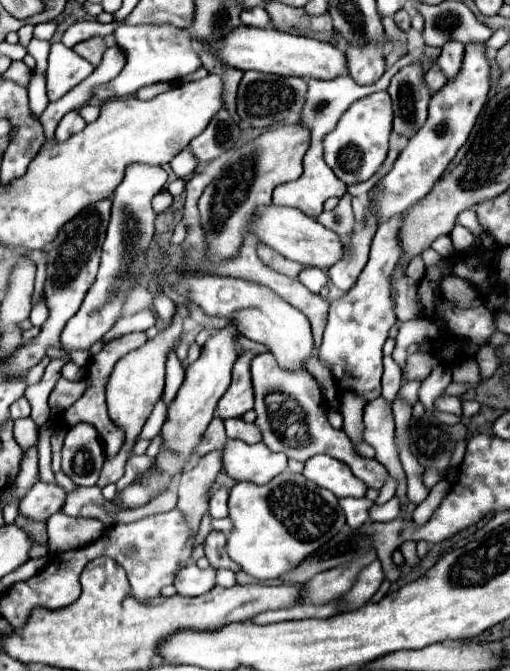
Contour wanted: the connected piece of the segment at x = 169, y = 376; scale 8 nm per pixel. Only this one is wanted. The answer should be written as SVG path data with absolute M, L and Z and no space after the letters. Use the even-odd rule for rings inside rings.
M174 353L168 355L168 373L166 373L166 389L164 389L164 403L166 407L170 407L170 403L174 401L180 385L184 381L184 369L178 361L178 357Z

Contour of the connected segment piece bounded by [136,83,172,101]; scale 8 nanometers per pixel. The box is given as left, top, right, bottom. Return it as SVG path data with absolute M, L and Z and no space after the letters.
M170 83L148 85L148 87L142 87L142 89L136 93L136 97L138 97L138 99L142 99L142 101L146 101L146 99L152 99L152 97L156 97L156 95L160 95L160 93L164 93L164 91L168 91L168 89L172 89L172 85L170 85Z

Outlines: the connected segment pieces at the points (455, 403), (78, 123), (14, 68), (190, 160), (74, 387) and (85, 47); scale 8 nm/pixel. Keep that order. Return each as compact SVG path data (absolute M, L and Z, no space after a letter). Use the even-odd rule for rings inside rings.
M442 395L434 401L434 409L454 413L454 415L462 415L462 401L458 397L452 397L452 395Z
M70 111L62 117L58 129L56 129L56 141L66 141L70 135L76 135L86 127L86 121L78 115L78 111Z
M14 61L6 73L12 73L10 81L14 81L14 83L18 83L18 85L22 85L22 87L28 87L30 77L32 77L32 69L28 69L28 67L24 65L24 61Z
M188 147L182 149L182 151L170 161L170 167L174 169L174 173L176 173L178 177L188 177L188 175L192 175L194 169L196 169L196 165L198 165L198 161L194 159L194 155L192 155L192 151L190 151Z
M60 379L54 387L54 391L50 393L50 405L58 405L62 409L70 407L70 397L80 397L86 389L86 383L84 381L76 381L76 383L70 383L66 379Z
M92 37L92 39L86 39L78 45L72 47L80 57L84 57L86 61L90 61L94 67L100 65L102 61L102 55L106 51L106 43L104 43L104 37Z

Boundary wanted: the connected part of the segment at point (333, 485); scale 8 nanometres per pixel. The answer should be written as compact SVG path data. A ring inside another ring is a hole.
M314 455L306 461L306 467L302 475L320 487L326 487L328 491L334 491L334 495L340 497L364 497L366 485L354 477L350 467L340 463L338 459L330 455Z

